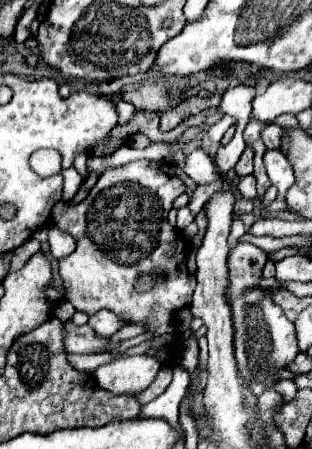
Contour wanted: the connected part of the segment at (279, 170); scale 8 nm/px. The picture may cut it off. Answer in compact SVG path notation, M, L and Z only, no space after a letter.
M268 150L264 156L266 168L268 168L268 176L272 180L272 184L278 188L278 194L286 198L288 188L294 184L294 172L292 172L292 164L288 162L288 158L278 152L278 150Z

